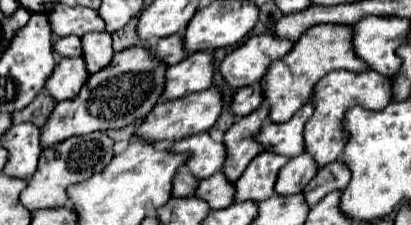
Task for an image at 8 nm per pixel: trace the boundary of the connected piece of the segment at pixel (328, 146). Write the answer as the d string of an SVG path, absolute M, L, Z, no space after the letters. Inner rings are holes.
M372 70L366 72L330 72L326 74L312 92L310 102L314 104L314 114L306 122L304 130L304 152L308 152L316 166L322 168L330 162L336 162L342 156L342 142L346 142L346 134L342 134L342 114L358 104L366 110L382 110L392 102L390 94L390 78L382 78L382 74L374 74Z

